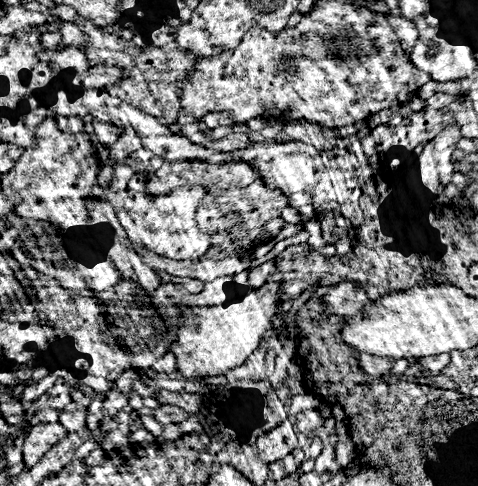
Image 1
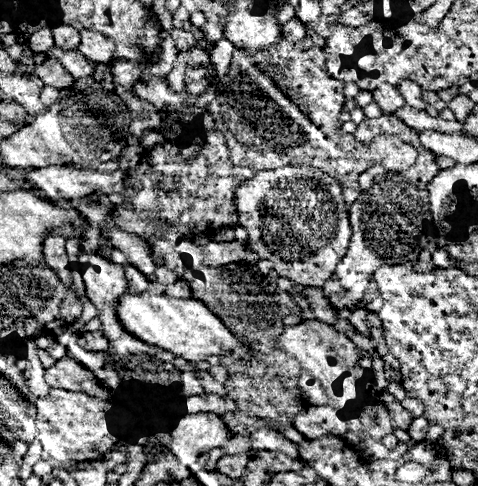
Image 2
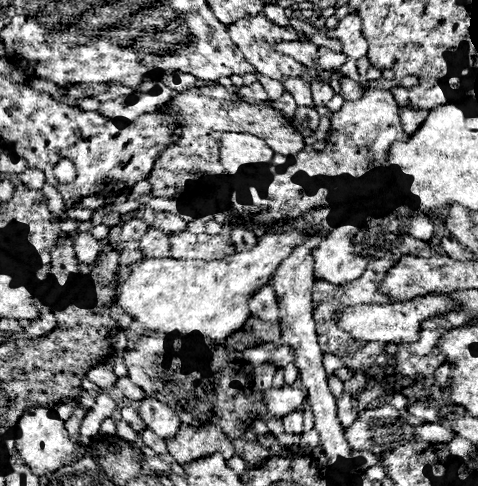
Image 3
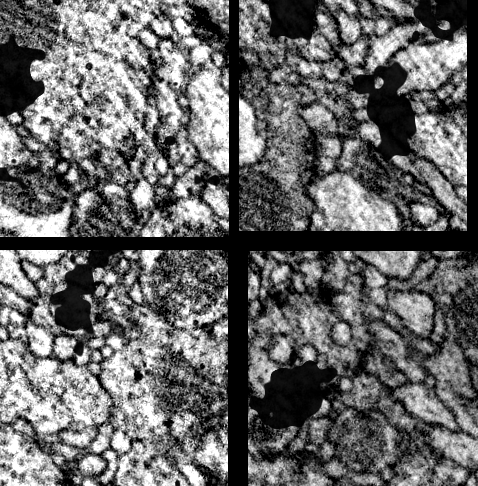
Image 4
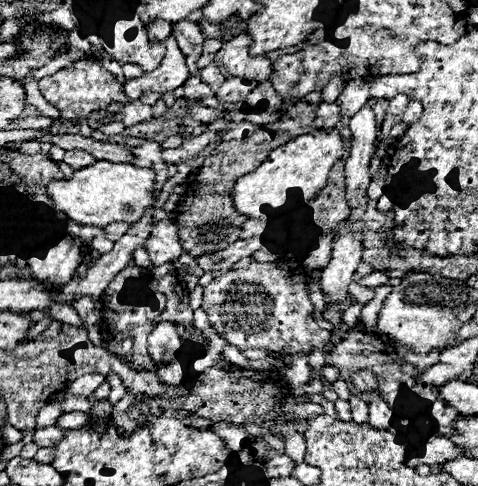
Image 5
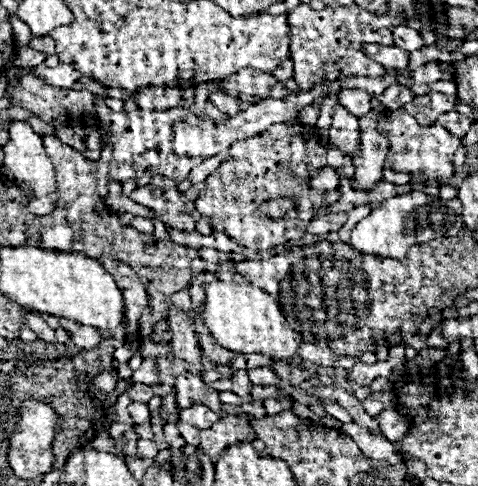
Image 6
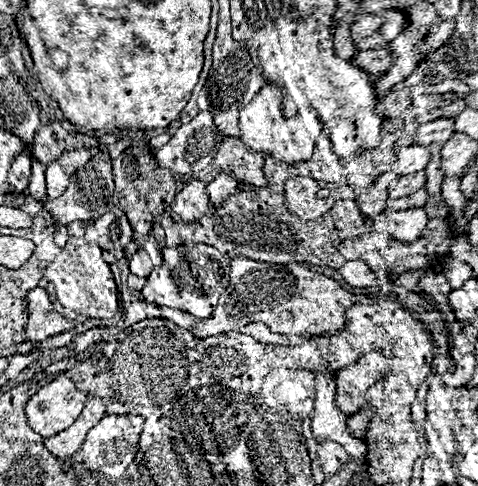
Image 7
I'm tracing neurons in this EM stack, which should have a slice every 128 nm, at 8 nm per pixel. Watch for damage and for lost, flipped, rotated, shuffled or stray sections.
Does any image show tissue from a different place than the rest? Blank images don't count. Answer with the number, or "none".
7

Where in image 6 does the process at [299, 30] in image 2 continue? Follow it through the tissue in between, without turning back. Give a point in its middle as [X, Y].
[283, 70]

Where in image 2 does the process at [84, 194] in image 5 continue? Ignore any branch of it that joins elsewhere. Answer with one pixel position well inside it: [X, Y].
[186, 328]

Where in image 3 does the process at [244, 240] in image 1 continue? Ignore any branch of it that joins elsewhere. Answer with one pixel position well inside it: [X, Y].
[186, 168]

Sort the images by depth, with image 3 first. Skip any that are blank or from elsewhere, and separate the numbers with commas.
3, 1, 6, 5, 4, 2

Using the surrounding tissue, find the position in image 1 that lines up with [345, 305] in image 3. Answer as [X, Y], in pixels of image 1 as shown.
[90, 332]

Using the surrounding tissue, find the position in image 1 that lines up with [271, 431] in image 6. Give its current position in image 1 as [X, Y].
[204, 453]

